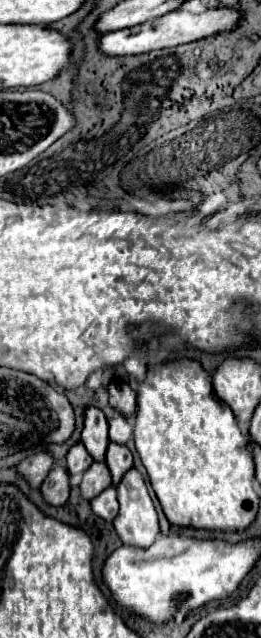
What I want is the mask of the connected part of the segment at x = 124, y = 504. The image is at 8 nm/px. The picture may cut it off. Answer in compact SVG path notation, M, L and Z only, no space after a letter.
M130 468L116 486L120 512L114 518L114 528L124 544L150 546L158 536L158 514L144 484L142 474Z

